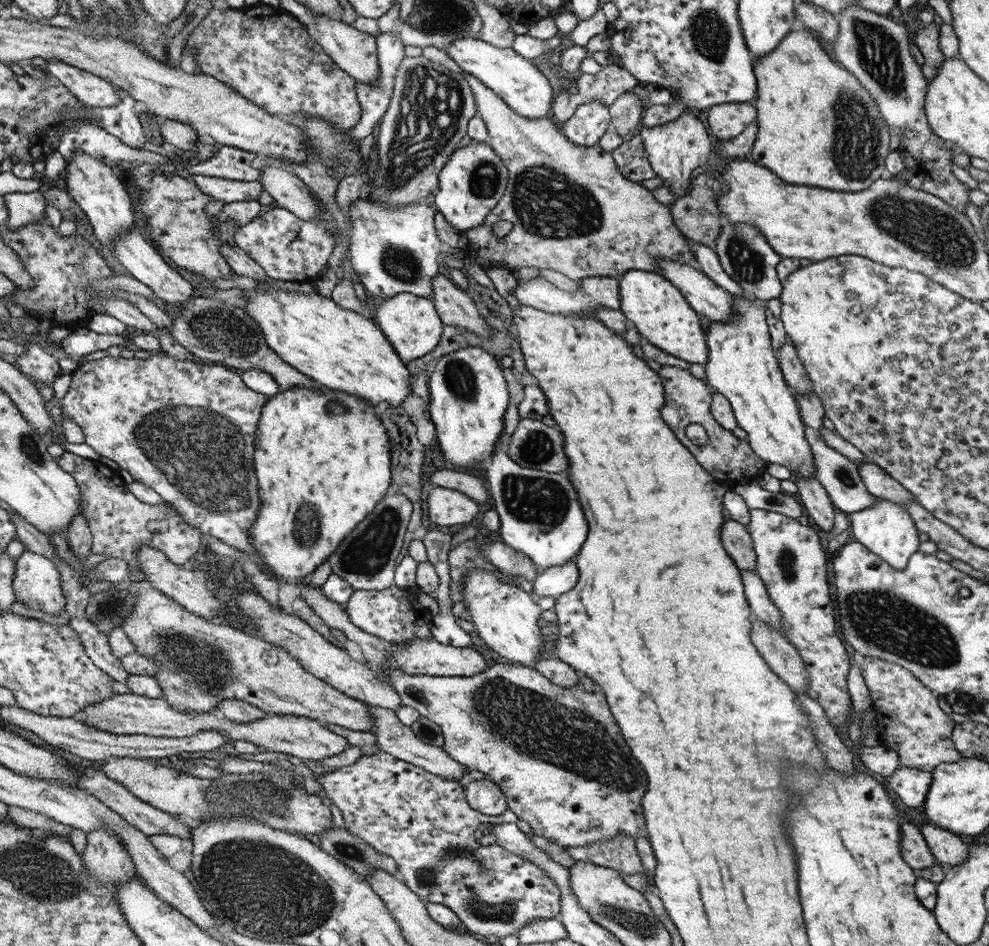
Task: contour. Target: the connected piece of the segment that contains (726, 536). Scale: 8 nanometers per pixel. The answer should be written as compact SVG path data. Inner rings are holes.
M725 519L721 528L721 539L726 552L739 568L755 570L756 557L753 540L745 525Z

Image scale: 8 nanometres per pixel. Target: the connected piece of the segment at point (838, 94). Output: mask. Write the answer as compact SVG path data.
M809 29L791 30L769 55L757 58L757 60L754 59L753 69L757 78L757 96L754 100L754 105L757 107L757 117L755 120L757 120L758 127L755 144L749 155L753 163L770 168L778 178L786 180L788 184L816 186L823 189L830 189L834 192L838 192L838 190L840 192L860 192L868 188L878 178L887 175L885 163L886 157L891 154L890 140L892 140L892 135L886 121L880 114L878 105L866 90L866 87L862 86L862 83L854 74L830 58L826 51L824 51L822 44L814 37L812 31Z

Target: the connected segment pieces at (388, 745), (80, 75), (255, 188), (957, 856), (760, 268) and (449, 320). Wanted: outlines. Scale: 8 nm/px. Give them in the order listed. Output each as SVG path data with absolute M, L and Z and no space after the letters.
M369 705L369 712L373 713L373 734L380 751L389 753L397 757L398 760L408 761L409 764L416 765L418 768L426 769L435 775L445 777L448 780L457 780L465 783L465 772L470 771L456 760L450 758L442 747L431 746L422 742L409 726L406 726L395 713L395 710L381 706Z
M49 60L43 70L56 76L88 108L114 107L121 102L118 88L102 77L65 61Z
M187 173L190 180L198 185L206 196L212 196L214 201L232 203L237 201L258 201L262 194L263 186L259 181L240 182L236 180L224 180L224 178L212 178L212 176L193 175Z
M929 823L922 826L921 833L935 860L945 869L966 862L969 846L965 838Z
M722 220L720 234L715 240L715 251L721 268L738 283L746 293L758 300L779 298L783 286L778 280L776 266L782 257L770 246L763 234L752 223L732 223Z
M447 273L433 282L433 303L437 304L440 317L447 325L487 337L490 329L478 312L475 302L456 286Z

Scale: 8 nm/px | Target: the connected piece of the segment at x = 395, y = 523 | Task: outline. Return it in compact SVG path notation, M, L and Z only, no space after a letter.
M394 488L381 503L348 534L336 552L327 560L332 572L344 578L354 590L384 590L393 585L396 558L402 550L407 524L413 511L412 503Z

